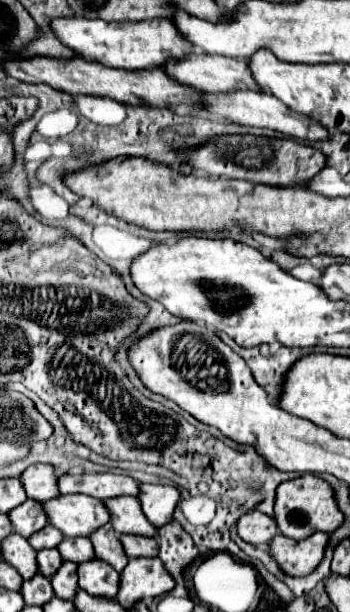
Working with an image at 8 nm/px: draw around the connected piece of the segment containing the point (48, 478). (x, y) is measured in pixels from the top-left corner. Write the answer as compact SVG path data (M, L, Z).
M33 464L21 474L21 484L33 500L49 500L51 496L57 496L59 490L55 480L53 466L49 464Z

